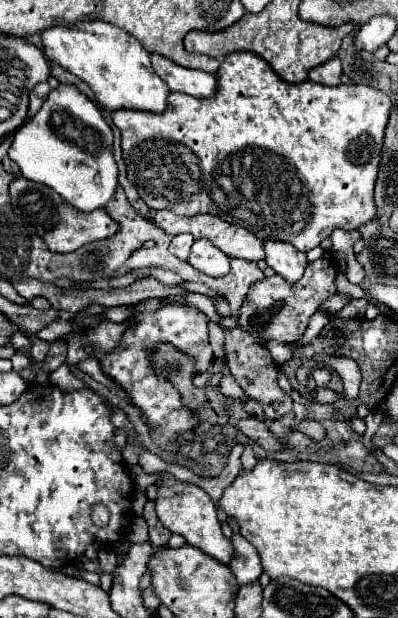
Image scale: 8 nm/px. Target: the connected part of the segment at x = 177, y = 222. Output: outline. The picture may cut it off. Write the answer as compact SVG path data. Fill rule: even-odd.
M156 211L154 213L154 221L160 229L164 229L168 235L178 235L178 233L192 233L196 239L208 239L212 241L220 251L224 251L230 257L240 257L240 259L248 259L248 261L260 261L264 259L264 239L256 237L252 231L248 231L246 227L238 227L238 225L230 225L226 221L222 221L220 217L214 215L192 215L192 217L178 217L172 211Z

